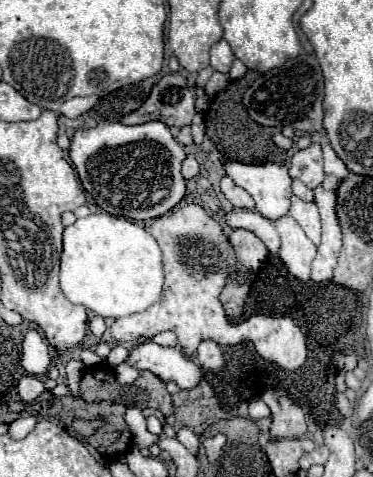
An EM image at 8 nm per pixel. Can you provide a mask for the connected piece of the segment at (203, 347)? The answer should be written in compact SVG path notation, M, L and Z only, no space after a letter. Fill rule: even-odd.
M203 341L199 345L199 355L197 355L197 361L203 369L207 371L221 371L225 361L223 361L223 355L221 355L221 347L215 343L215 341Z

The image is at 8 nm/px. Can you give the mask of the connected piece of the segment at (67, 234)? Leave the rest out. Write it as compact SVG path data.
M91 213L65 227L59 277L65 297L95 315L117 319L141 313L161 297L161 249L153 235L135 221L109 213Z

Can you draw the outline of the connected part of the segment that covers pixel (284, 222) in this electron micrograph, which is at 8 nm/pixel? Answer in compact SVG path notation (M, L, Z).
M285 215L279 221L275 221L275 227L279 231L281 237L281 251L279 251L279 259L285 263L285 267L289 269L289 273L299 279L299 281L309 281L309 273L311 273L311 263L315 259L317 247L313 245L313 241L303 233L303 229L299 227L299 223Z

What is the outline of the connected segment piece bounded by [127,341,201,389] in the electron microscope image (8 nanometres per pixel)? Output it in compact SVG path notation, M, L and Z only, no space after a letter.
M145 341L131 349L127 363L139 371L151 371L163 381L175 381L181 389L193 389L201 381L201 369L177 347L161 347Z

